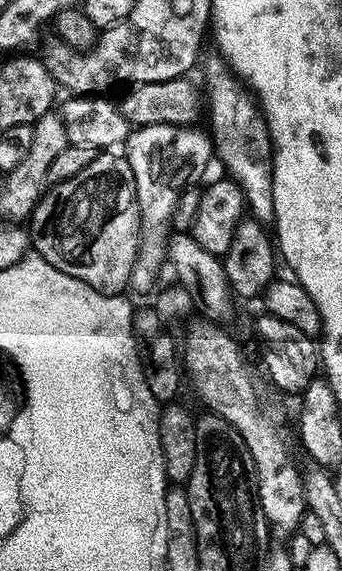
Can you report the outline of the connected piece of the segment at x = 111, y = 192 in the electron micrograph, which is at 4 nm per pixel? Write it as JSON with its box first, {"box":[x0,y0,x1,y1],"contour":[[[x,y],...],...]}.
{"box":[29,152,141,295],"contour":[[[99,152],[96,159],[93,160],[87,168],[77,172],[75,176],[69,176],[63,182],[54,183],[40,198],[35,210],[31,213],[29,219],[29,242],[33,247],[34,253],[41,255],[53,268],[81,280],[86,286],[92,286],[100,294],[117,294],[122,295],[123,289],[126,291],[131,284],[131,273],[133,264],[139,259],[139,243],[141,241],[141,219],[139,216],[139,201],[137,200],[137,188],[133,180],[133,168],[128,164],[126,157],[119,152]]]}

